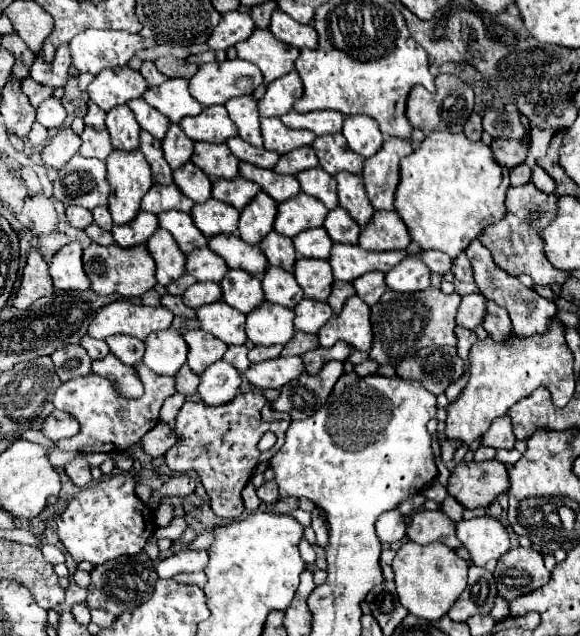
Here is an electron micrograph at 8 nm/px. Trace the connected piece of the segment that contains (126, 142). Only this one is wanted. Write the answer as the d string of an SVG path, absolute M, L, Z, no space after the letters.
M119 105L107 113L107 131L111 135L113 149L135 151L139 149L139 123L135 121L127 105Z

